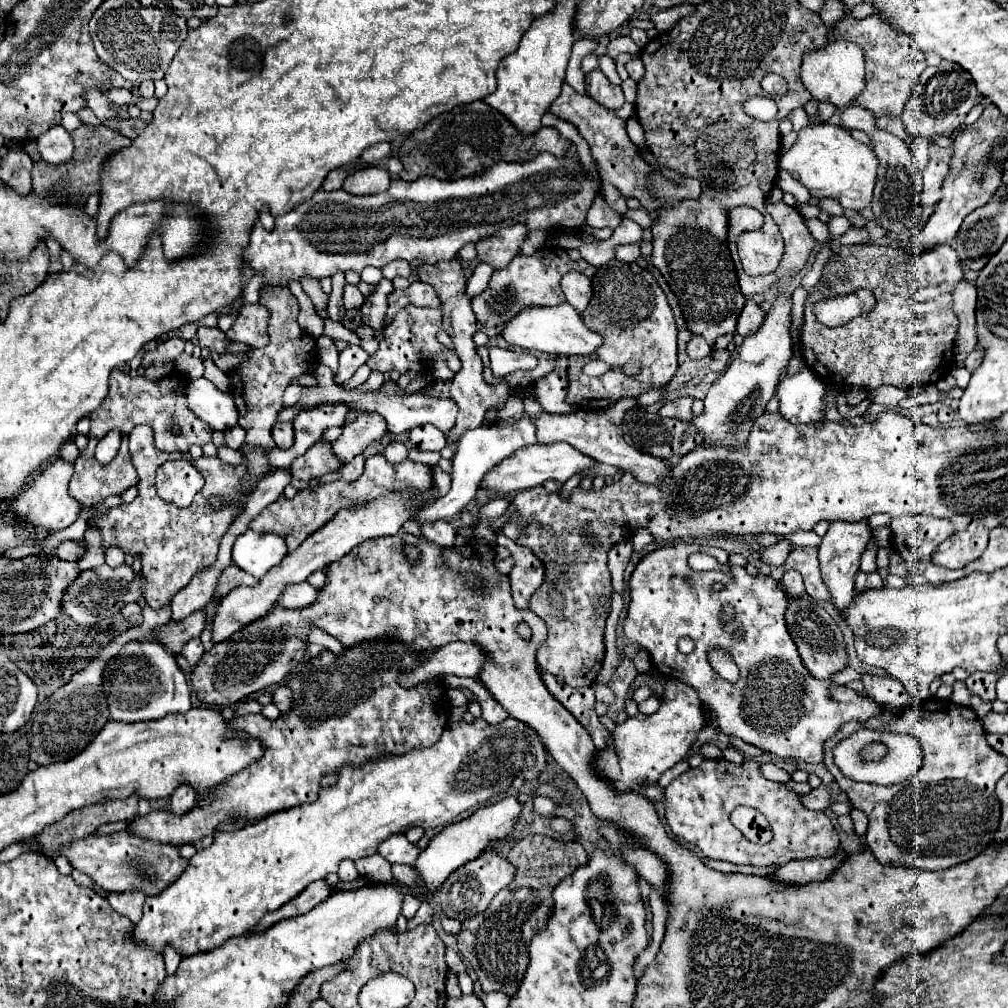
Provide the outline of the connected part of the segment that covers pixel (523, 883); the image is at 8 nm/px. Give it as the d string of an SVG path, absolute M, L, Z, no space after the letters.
M537 834L519 840L511 848L507 860L515 866L513 882L493 898L485 912L461 924L457 942L461 956L473 968L483 992L503 992L509 998L515 998L529 966L527 948L531 938L537 930L547 926L553 912L553 888L589 858L579 842L563 842Z

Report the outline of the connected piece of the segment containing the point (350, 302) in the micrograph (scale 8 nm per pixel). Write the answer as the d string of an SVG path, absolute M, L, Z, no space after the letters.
M351 284L345 286L345 296L343 298L345 298L345 308L361 308L361 304L365 302L359 288L351 286Z

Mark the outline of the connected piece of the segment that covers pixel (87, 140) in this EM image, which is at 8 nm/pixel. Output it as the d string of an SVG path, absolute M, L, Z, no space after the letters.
M101 124L99 128L87 128L87 126L79 126L77 130L71 132L71 140L75 144L75 152L73 152L73 158L67 160L65 164L59 164L59 166L51 166L51 164L45 164L43 160L35 162L33 164L33 170L31 170L31 178L33 178L33 192L39 194L39 196L47 196L49 190L57 190L57 192L63 192L63 198L65 200L85 200L87 196L91 194L97 194L101 190L101 168L105 164L105 160L131 144L129 138L121 136L119 132L107 128L105 124Z

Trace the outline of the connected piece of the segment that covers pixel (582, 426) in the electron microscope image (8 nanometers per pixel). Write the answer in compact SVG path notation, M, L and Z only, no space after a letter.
M619 400L619 404L611 404L609 408L579 410L575 414L567 414L567 416L551 416L551 414L543 412L541 418L533 418L533 422L537 426L537 442L539 444L567 442L597 462L605 462L605 464L617 466L623 472L631 472L633 476L637 476L637 480L641 480L645 484L657 484L659 478L663 478L669 472L671 464L667 464L665 460L655 460L653 456L647 456L647 454L631 448L623 440L623 434L621 434L623 414L629 408L633 408L633 404L635 404L635 400Z

